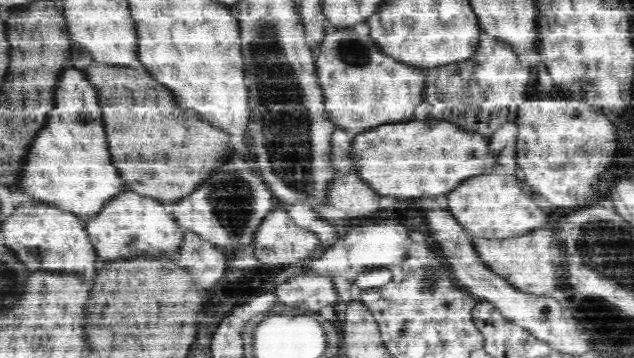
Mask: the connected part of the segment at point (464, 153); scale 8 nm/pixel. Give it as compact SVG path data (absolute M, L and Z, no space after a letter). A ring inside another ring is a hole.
M433 117L424 120L407 120L386 123L361 132L355 139L352 158L355 173L359 173L381 196L396 198L413 197L421 209L430 207L446 209L448 195L463 181L493 173L499 161L497 153L491 153L491 135L481 135L474 128L462 127L450 120Z

